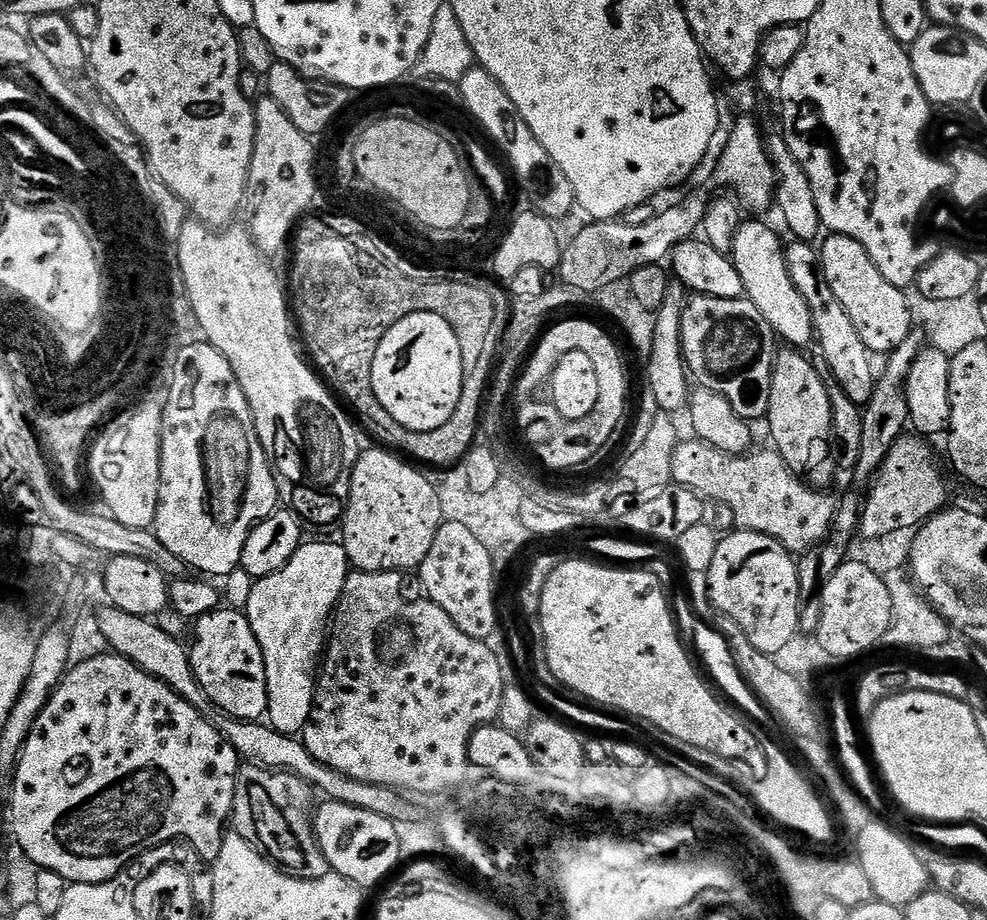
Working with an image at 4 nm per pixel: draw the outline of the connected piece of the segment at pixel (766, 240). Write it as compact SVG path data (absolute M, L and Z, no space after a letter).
M748 219L741 223L730 253L738 274L742 274L744 296L754 306L758 306L758 314L766 318L768 325L785 345L797 350L807 349L807 344L812 344L814 340L810 307L791 281L785 241L780 241L779 234L770 225L760 221L763 219Z

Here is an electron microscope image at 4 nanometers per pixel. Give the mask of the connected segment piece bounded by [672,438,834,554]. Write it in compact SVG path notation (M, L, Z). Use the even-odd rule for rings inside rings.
M685 439L674 450L672 479L677 485L697 492L709 501L712 499L717 500L720 504L725 504L732 511L733 518L736 519L735 527L737 529L766 534L770 538L774 538L790 553L803 554L810 551L811 548L815 548L817 544L825 543L830 536L834 515L830 504L828 508L828 500L824 497L825 493L819 488L810 487L800 477L795 476L785 466L779 452L775 450L756 451L752 450L738 456L728 456L724 452L719 452L717 448L710 447L703 440Z

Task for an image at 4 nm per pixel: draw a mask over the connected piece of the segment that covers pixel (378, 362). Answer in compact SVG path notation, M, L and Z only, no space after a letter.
M411 312L390 326L378 346L378 354L374 354L372 381L378 402L406 430L429 432L450 422L464 385L462 346L458 346L450 322L438 314Z

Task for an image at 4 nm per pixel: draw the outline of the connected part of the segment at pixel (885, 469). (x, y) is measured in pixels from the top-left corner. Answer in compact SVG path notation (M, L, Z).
M905 434L894 442L886 462L882 462L876 473L860 513L859 531L867 538L882 538L883 535L902 530L903 527L917 528L937 512L949 507L948 480L932 457L932 448L927 439L916 434Z

